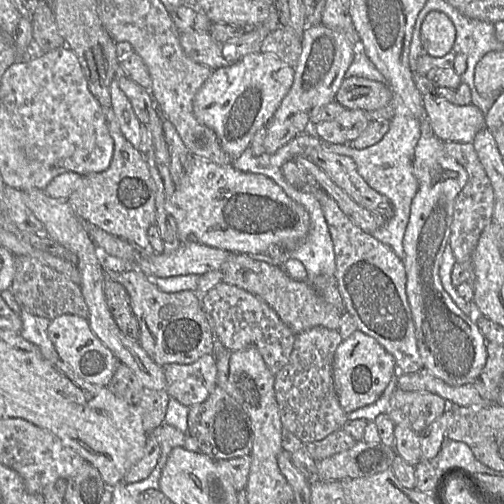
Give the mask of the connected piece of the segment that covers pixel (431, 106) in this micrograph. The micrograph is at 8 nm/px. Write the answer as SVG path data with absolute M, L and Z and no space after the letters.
M426 95L422 101L432 131L443 142L472 143L476 134L486 128L485 114L472 104L458 106Z

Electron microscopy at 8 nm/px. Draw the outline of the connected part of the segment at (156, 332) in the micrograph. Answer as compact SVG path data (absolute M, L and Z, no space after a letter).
M138 269L111 273L110 279L124 286L134 315L139 322L138 342L158 365L192 364L200 357L214 355L215 338L195 291L165 293Z

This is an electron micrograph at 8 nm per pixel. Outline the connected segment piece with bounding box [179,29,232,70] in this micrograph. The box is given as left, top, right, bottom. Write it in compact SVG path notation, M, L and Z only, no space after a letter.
M195 29L180 32L179 41L190 59L212 70L232 63L223 56L222 43L213 39L208 32L196 31Z

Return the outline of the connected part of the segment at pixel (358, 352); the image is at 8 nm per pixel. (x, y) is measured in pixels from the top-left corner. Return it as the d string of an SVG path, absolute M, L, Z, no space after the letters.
M355 331L336 349L332 375L342 409L348 414L377 401L396 373L394 357L372 336Z

